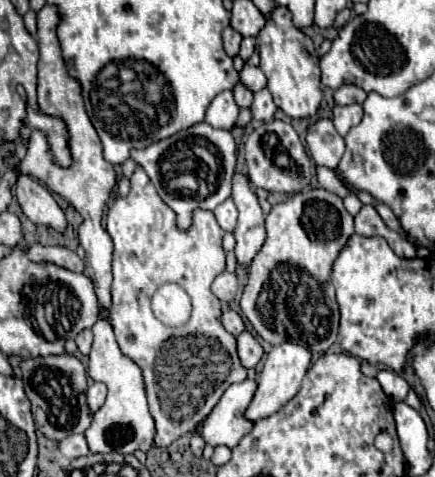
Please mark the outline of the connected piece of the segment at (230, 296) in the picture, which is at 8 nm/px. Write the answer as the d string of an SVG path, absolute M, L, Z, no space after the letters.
M223 271L215 277L213 285L211 285L211 291L223 301L223 303L229 303L235 299L235 293L237 293L237 277L235 273L229 273L229 271Z

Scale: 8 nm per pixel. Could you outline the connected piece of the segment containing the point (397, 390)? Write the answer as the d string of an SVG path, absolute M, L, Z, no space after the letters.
M379 371L377 373L377 381L381 383L381 389L385 391L387 397L391 397L393 401L403 401L407 397L409 385L405 383L405 379L401 375L397 375L395 371Z

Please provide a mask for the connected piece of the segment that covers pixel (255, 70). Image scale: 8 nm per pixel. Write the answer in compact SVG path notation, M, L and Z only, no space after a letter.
M245 65L239 71L239 81L251 91L259 91L259 89L263 89L267 85L267 79L265 79L263 71L259 67L251 67L251 65Z

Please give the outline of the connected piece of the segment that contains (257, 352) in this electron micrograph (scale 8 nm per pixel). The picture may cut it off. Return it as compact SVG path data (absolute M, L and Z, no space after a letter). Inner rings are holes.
M243 331L237 337L237 351L239 351L239 359L241 359L243 367L247 367L247 369L255 367L263 357L263 347L249 331Z

